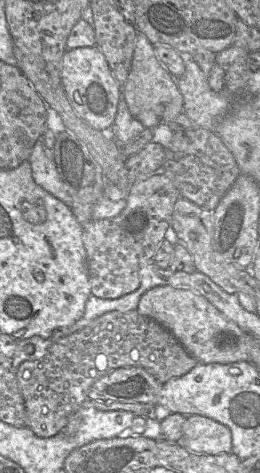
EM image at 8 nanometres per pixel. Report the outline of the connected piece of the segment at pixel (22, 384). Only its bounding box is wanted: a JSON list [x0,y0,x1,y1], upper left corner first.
[16,310,197,438]

